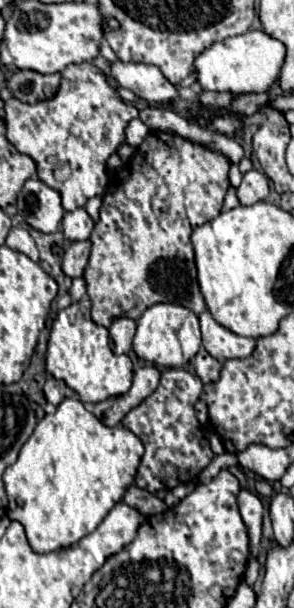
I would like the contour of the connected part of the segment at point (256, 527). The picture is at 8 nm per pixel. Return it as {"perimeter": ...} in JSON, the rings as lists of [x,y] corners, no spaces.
{"perimeter":[[[242,488],[238,494],[238,508],[250,536],[250,560],[254,560],[262,538],[262,502],[254,492]]]}

